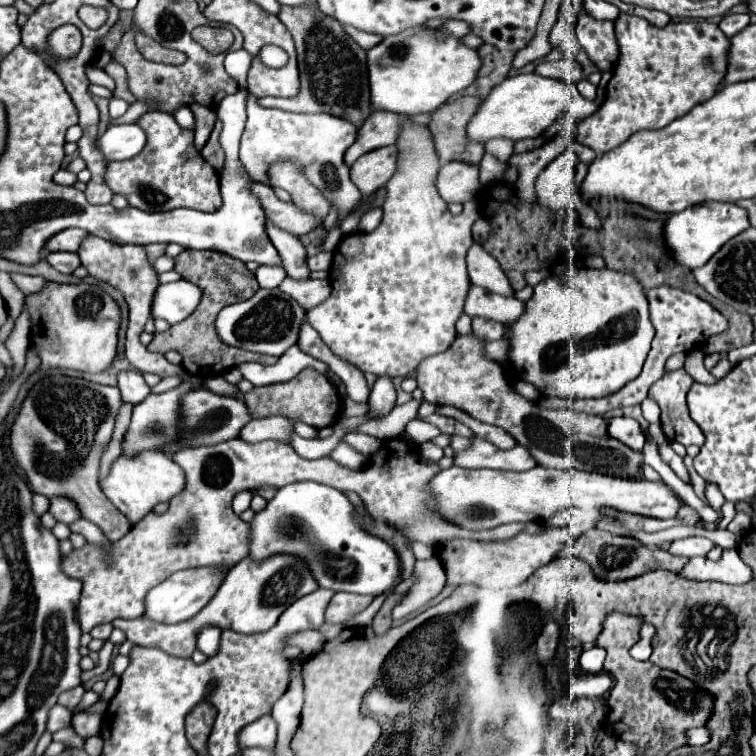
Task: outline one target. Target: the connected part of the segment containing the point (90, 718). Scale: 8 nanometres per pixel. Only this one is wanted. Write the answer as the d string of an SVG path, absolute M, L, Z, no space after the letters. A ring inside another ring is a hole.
M86 712L74 714L74 730L82 740L96 736L100 730L100 722L102 722L102 714L86 714Z

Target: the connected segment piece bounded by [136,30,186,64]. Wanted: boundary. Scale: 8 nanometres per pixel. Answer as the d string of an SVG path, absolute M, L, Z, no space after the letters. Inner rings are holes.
M136 30L136 46L140 50L142 56L146 56L148 60L156 60L156 62L166 62L166 64L182 64L186 60L186 56L182 52L174 52L168 50L160 44L156 44L152 38L148 38L146 34Z

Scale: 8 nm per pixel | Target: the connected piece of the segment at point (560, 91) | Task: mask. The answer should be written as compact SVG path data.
M536 72L510 76L492 88L488 98L474 114L474 118L468 122L468 130L466 130L468 138L476 142L486 142L498 136L510 138L514 142L522 138L536 138L544 134L546 128L552 126L552 122L564 110L566 96L568 96L568 84L564 80L544 78Z

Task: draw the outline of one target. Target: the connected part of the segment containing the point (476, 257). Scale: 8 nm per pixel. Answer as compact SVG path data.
M472 244L468 250L468 276L470 282L476 286L482 286L490 292L502 294L502 296L512 296L514 290L508 286L508 278L500 270L500 264L496 258L492 258L480 244Z

